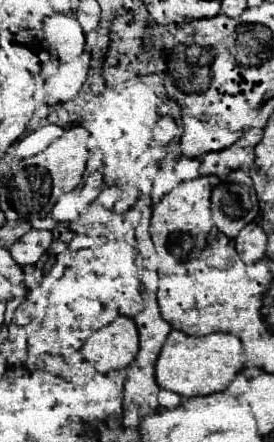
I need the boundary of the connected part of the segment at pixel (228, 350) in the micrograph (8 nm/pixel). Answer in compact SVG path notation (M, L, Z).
M170 331L168 341L160 347L160 357L156 357L156 383L184 399L194 395L210 395L220 391L234 377L242 363L244 355L240 343L228 333L190 337L180 331Z

